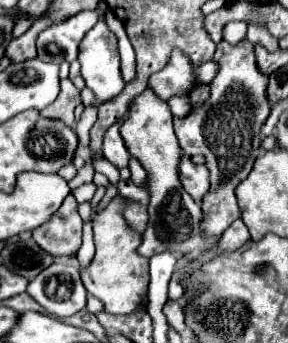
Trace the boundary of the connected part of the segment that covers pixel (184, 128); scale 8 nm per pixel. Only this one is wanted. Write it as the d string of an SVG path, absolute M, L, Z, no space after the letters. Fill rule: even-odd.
M222 39L216 45L212 61L218 65L218 73L210 83L210 97L200 107L192 107L186 117L174 117L174 131L184 153L206 157L210 191L202 201L204 231L208 235L220 235L240 217L234 189L250 173L260 155L260 129L268 119L272 105L266 93L268 75L258 69L254 45L248 39L242 39L236 45Z

